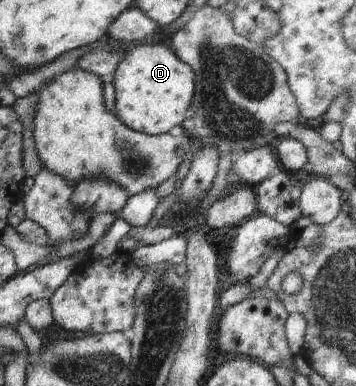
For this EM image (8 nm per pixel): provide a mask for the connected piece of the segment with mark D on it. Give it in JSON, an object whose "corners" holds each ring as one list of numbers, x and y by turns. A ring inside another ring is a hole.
{"corners":[[138,42,126,47,122,60,114,71,115,114,132,130,147,134,168,133,174,126,184,125,195,91,195,74,192,68,182,62,171,48,164,44]]}

